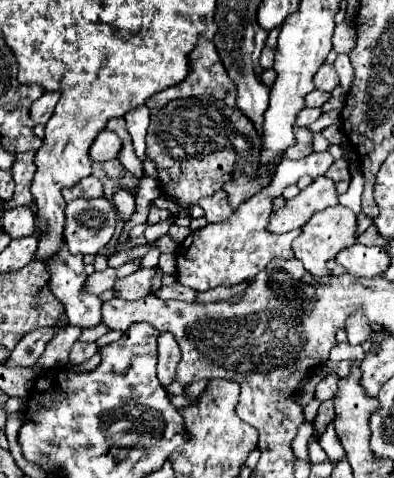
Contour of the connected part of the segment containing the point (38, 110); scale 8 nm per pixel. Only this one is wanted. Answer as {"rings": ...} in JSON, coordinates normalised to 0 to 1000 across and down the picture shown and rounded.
{"rings":[[[114,192],[99,209],[84,213],[84,222],[79,222],[79,251],[89,259],[119,259],[119,251],[135,243],[145,209],[150,209],[145,192]]]}

